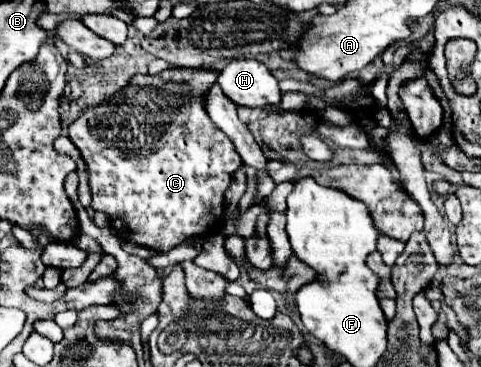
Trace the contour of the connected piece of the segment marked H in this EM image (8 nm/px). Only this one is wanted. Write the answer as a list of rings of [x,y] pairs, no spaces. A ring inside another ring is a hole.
[[[256,58],[232,60],[220,74],[218,84],[238,106],[264,108],[280,102],[282,92],[272,72]]]

